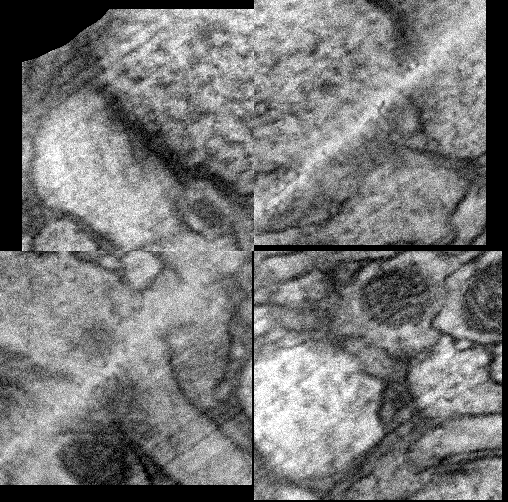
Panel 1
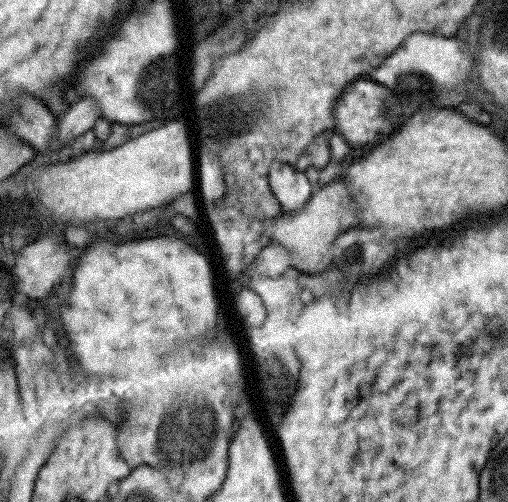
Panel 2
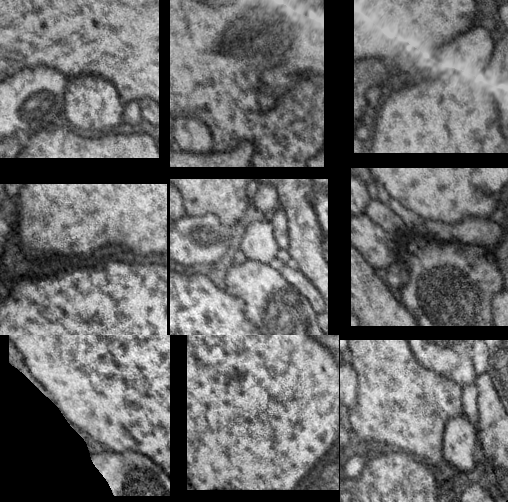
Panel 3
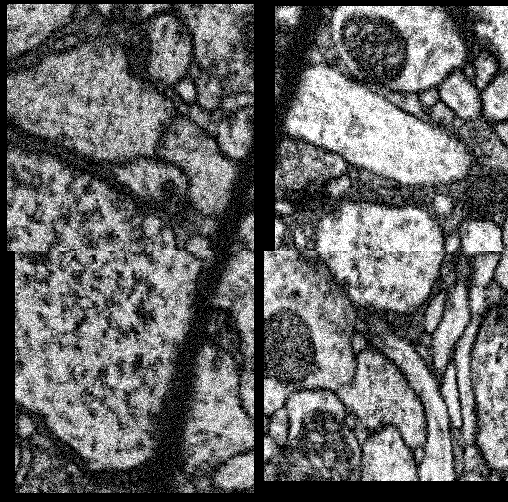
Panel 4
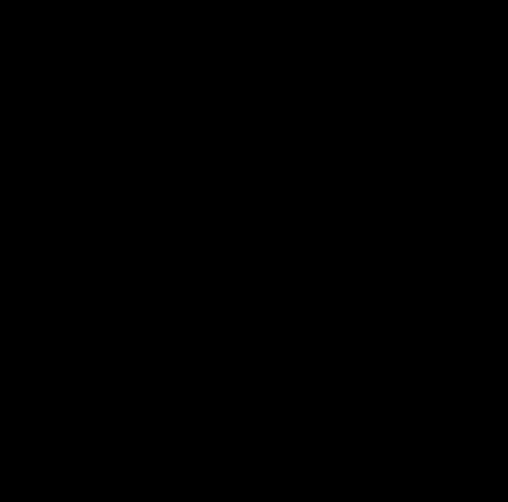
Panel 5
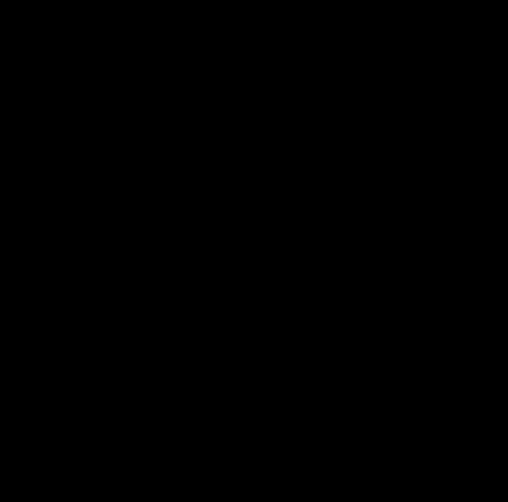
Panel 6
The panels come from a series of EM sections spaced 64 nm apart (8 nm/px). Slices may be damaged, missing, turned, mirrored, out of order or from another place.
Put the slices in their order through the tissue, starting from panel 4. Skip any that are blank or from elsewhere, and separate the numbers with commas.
4, 2, 1, 3

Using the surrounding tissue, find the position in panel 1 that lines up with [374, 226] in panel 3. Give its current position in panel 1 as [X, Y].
[298, 306]

